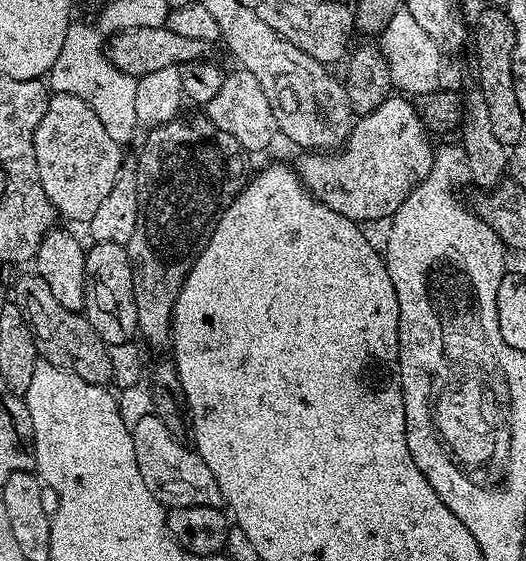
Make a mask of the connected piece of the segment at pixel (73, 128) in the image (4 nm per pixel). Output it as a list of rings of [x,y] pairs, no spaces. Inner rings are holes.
[[[58,92],[50,95],[49,105],[43,114],[43,122],[39,122],[39,126],[33,135],[33,145],[35,146],[35,162],[39,166],[39,182],[43,182],[43,190],[47,190],[47,198],[53,203],[54,208],[62,217],[65,216],[69,220],[81,220],[87,222],[91,218],[91,214],[95,214],[95,210],[99,210],[99,202],[103,202],[103,198],[107,198],[107,193],[111,191],[111,186],[115,186],[115,178],[121,172],[123,163],[122,145],[115,142],[115,138],[111,138],[111,134],[107,134],[107,130],[103,130],[103,122],[99,122],[99,114],[95,114],[95,110],[89,108],[87,102],[83,102],[83,98],[75,98],[71,94],[63,94]]]

